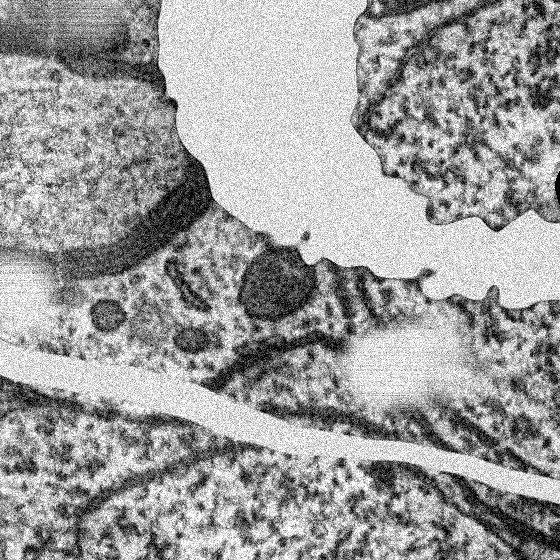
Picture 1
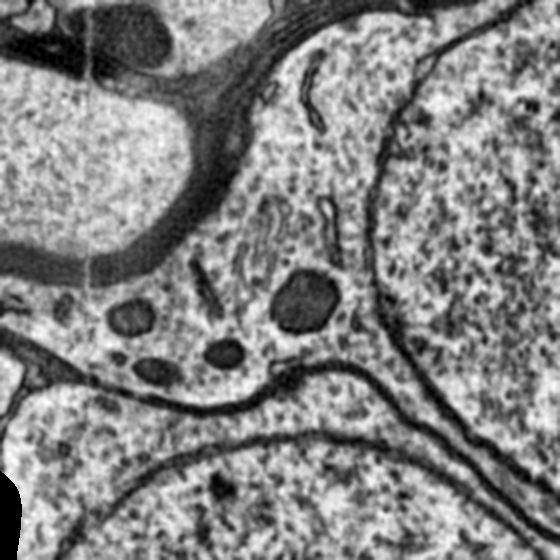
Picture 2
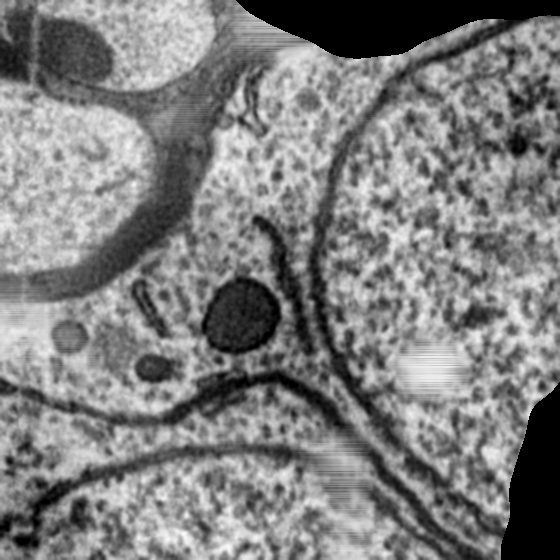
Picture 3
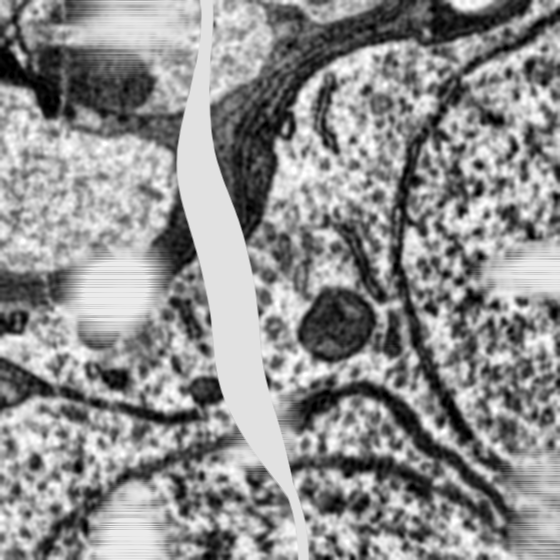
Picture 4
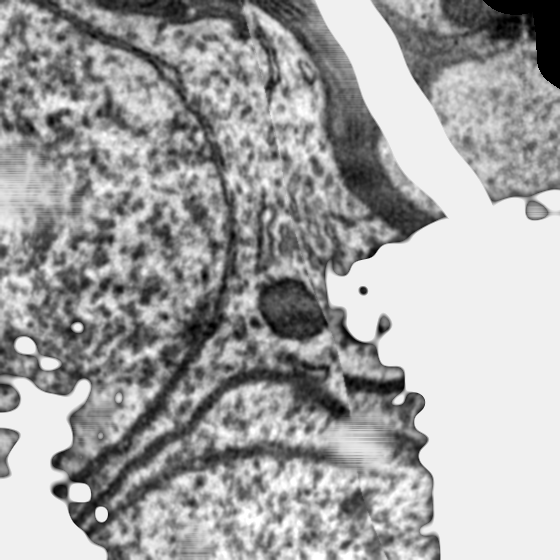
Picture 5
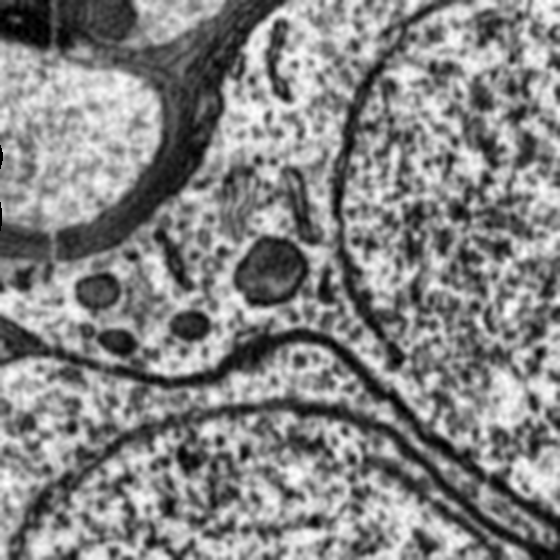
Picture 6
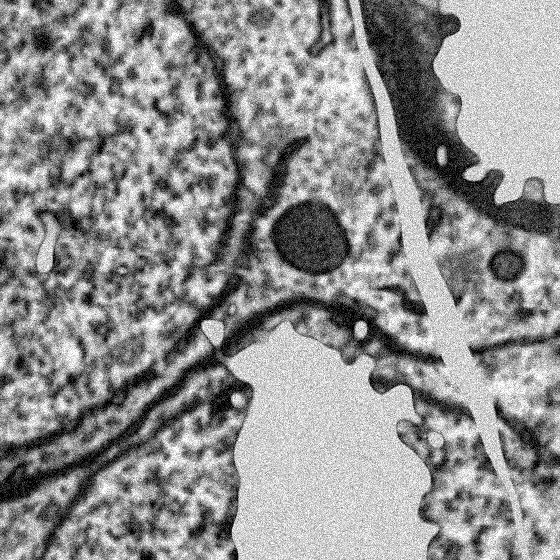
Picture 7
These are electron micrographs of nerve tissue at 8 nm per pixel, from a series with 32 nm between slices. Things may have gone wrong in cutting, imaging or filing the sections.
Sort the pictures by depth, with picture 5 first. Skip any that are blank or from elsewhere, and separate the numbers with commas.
5, 2, 6, 4, 7, 3, 1

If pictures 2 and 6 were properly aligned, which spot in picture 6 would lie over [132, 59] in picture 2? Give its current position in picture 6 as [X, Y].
[97, 31]

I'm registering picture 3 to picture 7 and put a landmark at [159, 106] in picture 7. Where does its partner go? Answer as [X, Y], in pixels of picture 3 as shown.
[392, 196]

